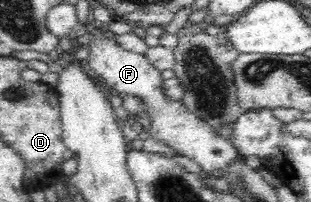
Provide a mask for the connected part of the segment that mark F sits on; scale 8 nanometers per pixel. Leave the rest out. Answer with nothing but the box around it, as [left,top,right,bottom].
[84,28,236,170]

